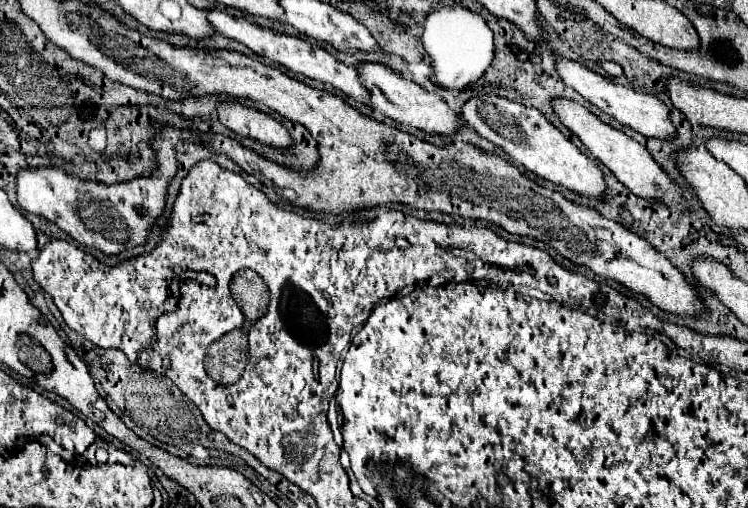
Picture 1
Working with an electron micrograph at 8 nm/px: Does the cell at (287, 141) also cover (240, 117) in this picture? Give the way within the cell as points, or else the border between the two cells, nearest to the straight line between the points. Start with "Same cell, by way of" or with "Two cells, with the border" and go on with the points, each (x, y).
Same cell, by way of (271, 132)

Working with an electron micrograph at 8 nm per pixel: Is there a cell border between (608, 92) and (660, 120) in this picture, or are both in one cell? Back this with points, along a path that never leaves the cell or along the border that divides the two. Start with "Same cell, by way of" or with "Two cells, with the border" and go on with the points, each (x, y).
Same cell, by way of (653, 121)

